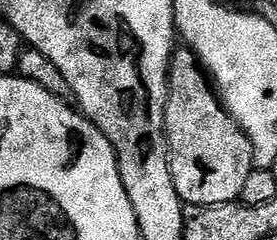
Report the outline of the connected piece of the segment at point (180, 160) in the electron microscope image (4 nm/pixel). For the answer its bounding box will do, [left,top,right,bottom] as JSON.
[163,49,255,205]

